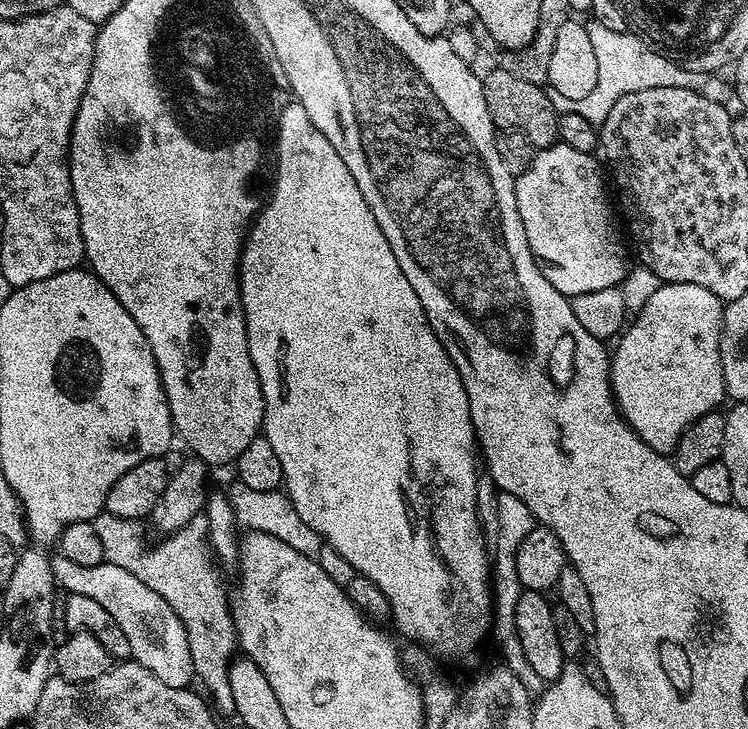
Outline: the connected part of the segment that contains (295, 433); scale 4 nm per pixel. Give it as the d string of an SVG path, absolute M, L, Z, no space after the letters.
M289 102L284 109L281 107L278 112L274 179L271 181L270 195L267 197L264 207L257 211L246 233L244 251L240 254L240 297L246 318L246 338L250 350L250 362L254 362L254 370L258 374L258 382L262 386L262 398L264 399L262 434L268 439L270 446L274 446L274 451L278 453L278 462L282 462L282 474L284 475L282 488L288 499L292 501L292 511L298 518L302 518L302 522L306 522L306 526L310 526L310 530L317 532L326 541L327 547L338 550L338 554L342 554L342 558L346 558L346 562L350 562L350 566L354 566L357 574L370 578L370 582L374 582L374 586L378 586L378 590L382 590L382 594L386 594L390 620L396 623L396 628L402 635L412 639L409 641L431 650L437 657L464 656L467 652L474 651L476 644L483 642L488 628L490 632L490 625L494 620L492 613L494 592L490 587L490 557L488 549L484 546L484 534L480 531L480 519L476 513L478 445L476 431L470 418L470 402L466 398L466 390L462 386L462 378L456 369L455 360L450 358L450 354L444 349L442 342L438 342L438 338L426 318L426 310L422 310L422 302L418 302L418 294L414 294L414 286L410 286L410 282L406 282L406 274L402 274L402 266L398 266L398 258L394 258L394 250L390 250L390 242L386 242L386 234L382 230L382 226L378 226L378 218L374 218L370 206L366 206L366 198L362 198L362 190L358 190L358 182L354 182L350 170L346 170L346 162L342 162L342 158L338 158L338 150L334 150L334 146L330 146L330 142L326 142L326 134L322 134L322 130L318 130L318 126L314 126L314 122L310 122L310 114L306 114L302 104Z

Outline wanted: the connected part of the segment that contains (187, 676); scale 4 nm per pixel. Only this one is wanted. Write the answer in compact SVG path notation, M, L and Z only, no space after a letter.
M59 554L53 555L51 561L57 585L67 595L86 594L86 598L94 598L94 602L99 602L108 613L114 614L114 622L118 622L118 627L130 641L131 659L135 663L146 666L146 670L150 670L154 678L166 682L166 686L187 688L193 683L188 631L182 618L178 618L162 594L150 590L146 582L134 578L134 574L130 574L130 570L122 570L122 566L107 562L98 566L78 566Z

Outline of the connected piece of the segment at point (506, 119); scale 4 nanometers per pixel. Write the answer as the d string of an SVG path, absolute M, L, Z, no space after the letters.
M492 66L488 73L483 73L484 97L486 110L500 132L517 132L530 141L533 149L548 148L558 140L558 108L552 105L553 97L541 86L522 82L506 71Z

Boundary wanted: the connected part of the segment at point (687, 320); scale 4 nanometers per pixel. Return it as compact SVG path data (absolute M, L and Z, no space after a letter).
M661 283L660 288L654 290L650 302L646 302L646 306L635 313L633 320L636 321L633 324L631 321L615 341L616 352L614 348L610 356L612 396L616 399L617 409L624 421L654 451L675 453L685 430L707 412L719 409L720 403L726 400L720 357L723 316L724 304L717 296L710 294L706 286Z

